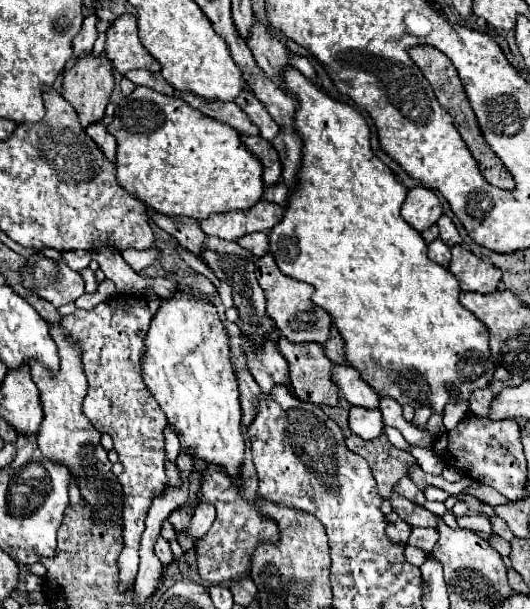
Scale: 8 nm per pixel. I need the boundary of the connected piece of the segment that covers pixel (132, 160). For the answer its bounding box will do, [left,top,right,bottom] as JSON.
[108,87,262,221]

